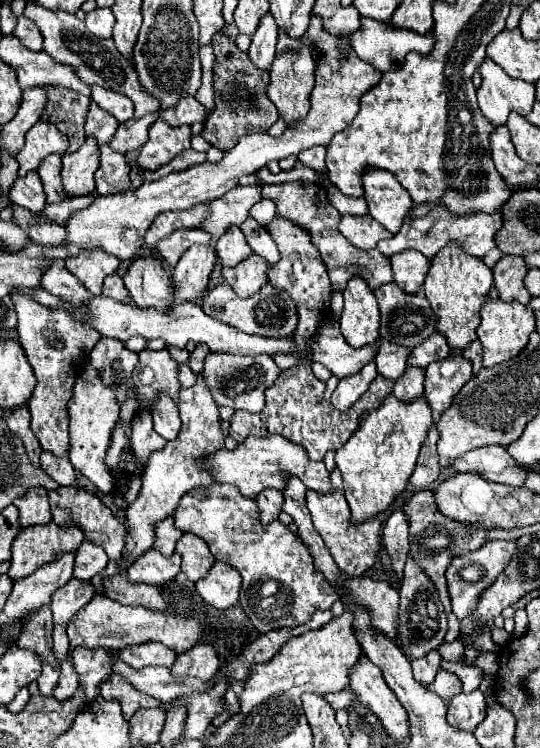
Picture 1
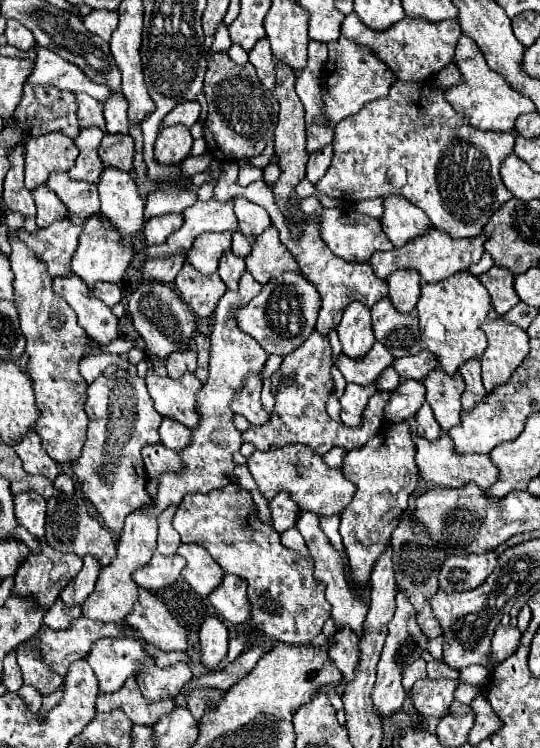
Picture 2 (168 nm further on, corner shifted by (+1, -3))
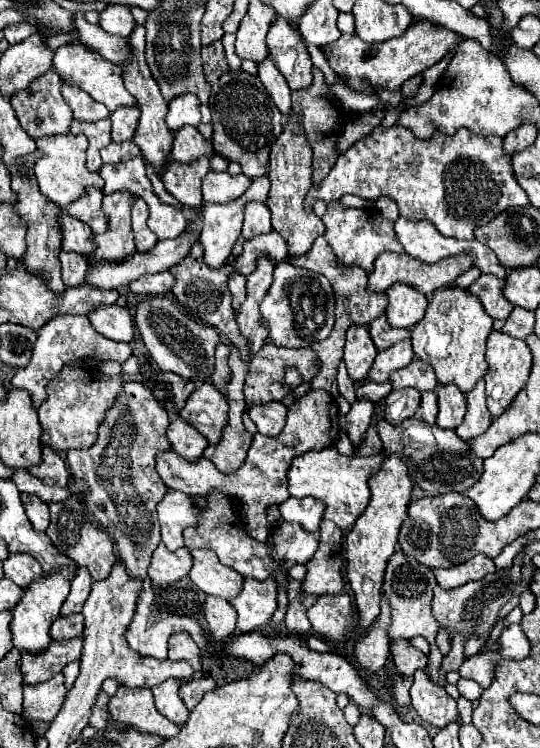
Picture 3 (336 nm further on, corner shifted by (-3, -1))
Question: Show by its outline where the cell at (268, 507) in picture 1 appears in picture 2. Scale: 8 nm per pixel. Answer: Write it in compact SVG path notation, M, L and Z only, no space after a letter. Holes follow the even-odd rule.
M278 493L272 501L270 501L270 511L272 511L272 527L278 533L284 533L286 529L292 529L296 525L296 519L300 515L300 507L296 505L296 501L290 497L290 493Z

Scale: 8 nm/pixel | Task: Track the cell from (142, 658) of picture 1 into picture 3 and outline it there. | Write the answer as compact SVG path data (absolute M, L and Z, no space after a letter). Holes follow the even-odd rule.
M168 679L168 681L152 687L156 709L162 715L166 715L168 719L172 719L174 723L186 723L186 719L188 719L188 709L184 705L184 701L178 697L178 689L182 683L186 683L186 681Z

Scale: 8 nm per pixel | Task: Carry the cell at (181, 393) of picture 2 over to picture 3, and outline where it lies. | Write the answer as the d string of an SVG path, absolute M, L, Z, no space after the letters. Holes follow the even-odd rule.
M204 381L192 391L188 403L184 403L184 409L180 409L178 415L194 425L214 445L226 425L228 405L224 395L212 383Z

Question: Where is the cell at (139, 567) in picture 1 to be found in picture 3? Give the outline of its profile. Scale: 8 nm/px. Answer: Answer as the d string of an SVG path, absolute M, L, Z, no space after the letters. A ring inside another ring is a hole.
M160 543L152 555L148 577L152 579L154 587L162 587L180 581L184 575L188 575L190 567L192 567L192 555L186 547L178 551L168 551L166 545Z

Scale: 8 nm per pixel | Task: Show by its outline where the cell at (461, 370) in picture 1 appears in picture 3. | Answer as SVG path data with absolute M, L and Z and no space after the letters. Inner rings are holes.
M440 385L436 391L438 397L438 421L436 425L442 429L456 429L466 413L464 393L456 385Z

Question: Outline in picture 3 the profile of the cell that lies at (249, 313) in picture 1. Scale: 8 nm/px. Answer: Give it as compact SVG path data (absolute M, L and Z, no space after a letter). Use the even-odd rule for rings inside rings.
M288 261L276 265L274 281L264 301L260 303L262 323L270 331L270 341L276 347L310 347L330 335L334 325L334 293L324 275L296 267Z

